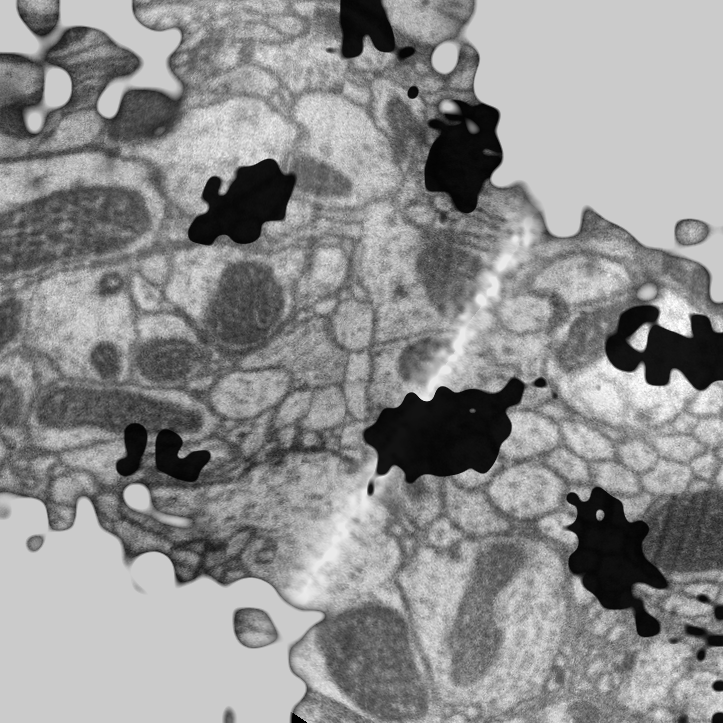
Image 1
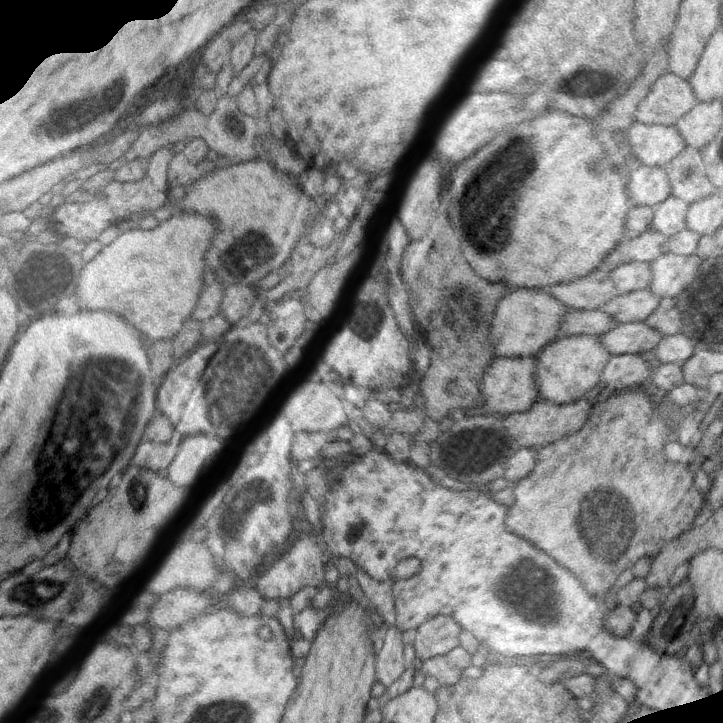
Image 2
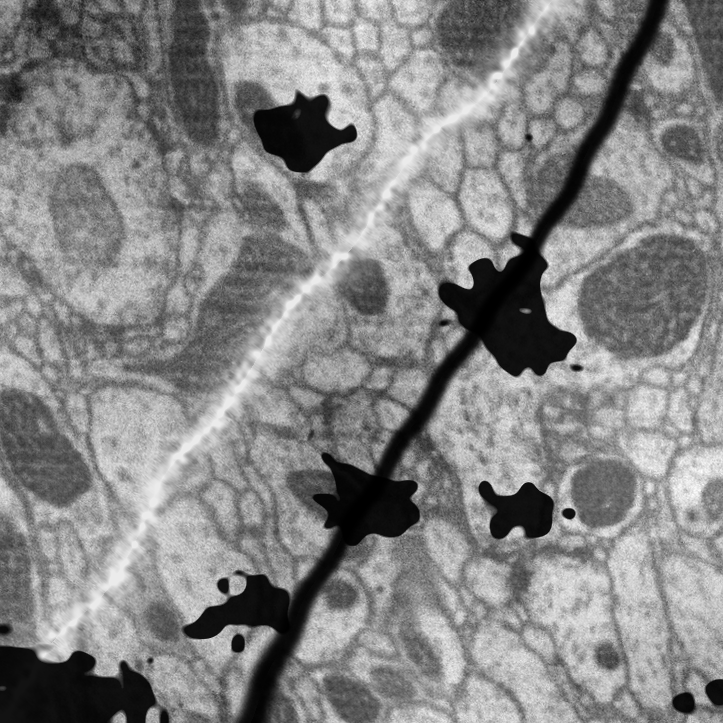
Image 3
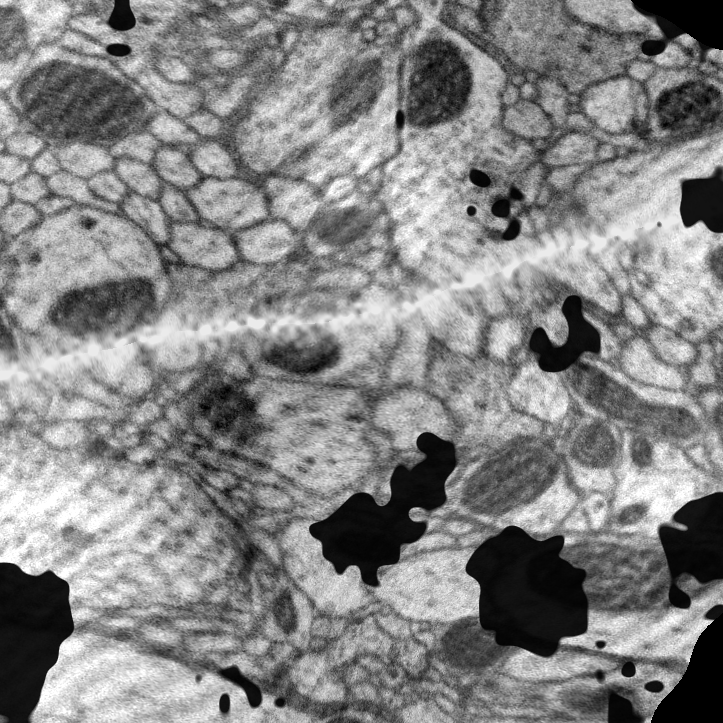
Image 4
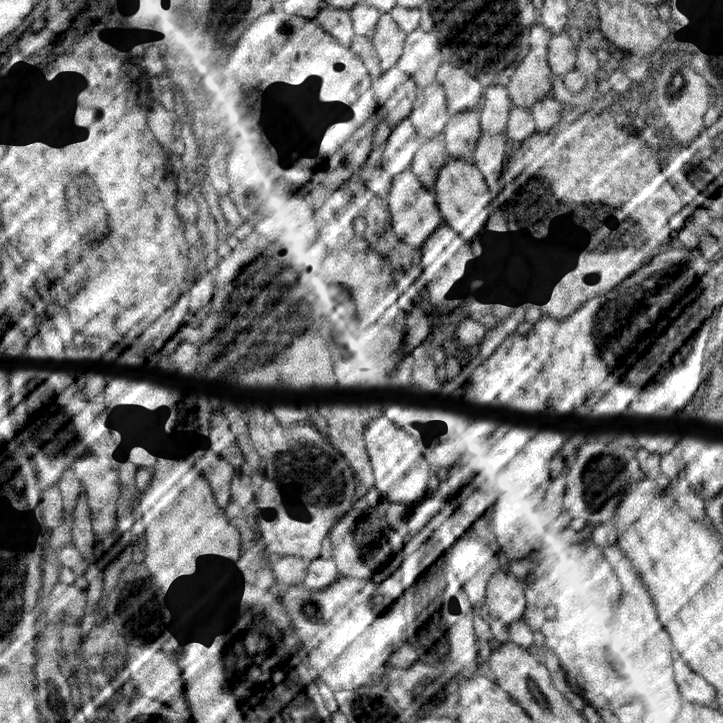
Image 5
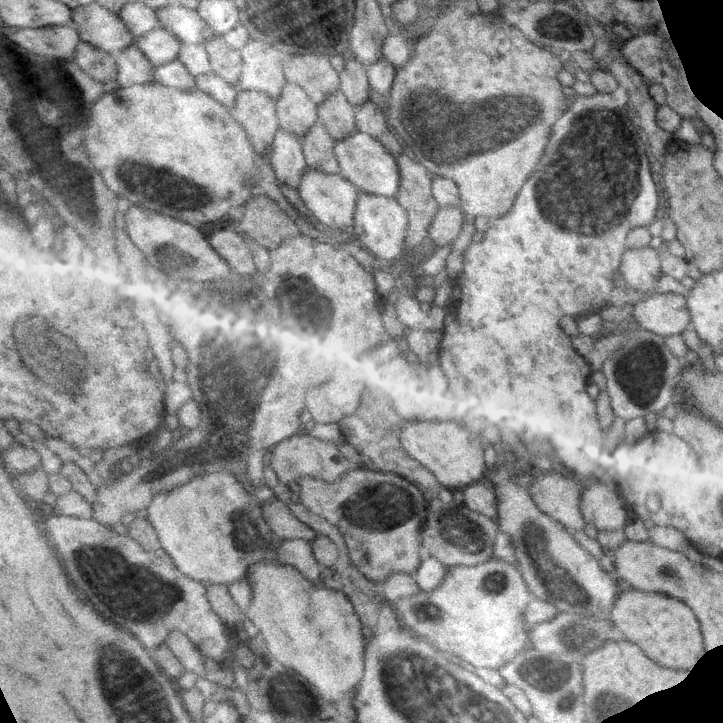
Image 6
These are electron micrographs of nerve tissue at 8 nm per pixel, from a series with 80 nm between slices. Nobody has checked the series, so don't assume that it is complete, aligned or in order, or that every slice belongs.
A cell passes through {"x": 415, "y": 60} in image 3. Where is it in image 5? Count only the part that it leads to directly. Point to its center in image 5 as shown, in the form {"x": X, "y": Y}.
{"x": 423, "y": 58}

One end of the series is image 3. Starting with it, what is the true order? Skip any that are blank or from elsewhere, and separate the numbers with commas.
3, 6, 5, 1, 4, 2

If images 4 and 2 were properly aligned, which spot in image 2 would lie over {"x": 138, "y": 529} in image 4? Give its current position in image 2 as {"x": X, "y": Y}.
{"x": 373, "y": 80}

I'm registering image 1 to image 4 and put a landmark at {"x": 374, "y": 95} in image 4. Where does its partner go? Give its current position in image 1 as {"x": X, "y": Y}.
{"x": 448, "y": 649}

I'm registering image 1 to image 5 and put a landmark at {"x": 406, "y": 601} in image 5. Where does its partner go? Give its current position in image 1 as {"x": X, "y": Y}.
{"x": 100, "y": 380}

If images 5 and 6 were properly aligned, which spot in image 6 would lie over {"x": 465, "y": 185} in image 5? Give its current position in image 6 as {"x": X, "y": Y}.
{"x": 363, "y": 147}

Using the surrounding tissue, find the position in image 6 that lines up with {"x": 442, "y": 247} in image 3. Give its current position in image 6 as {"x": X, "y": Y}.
{"x": 351, "y": 229}

